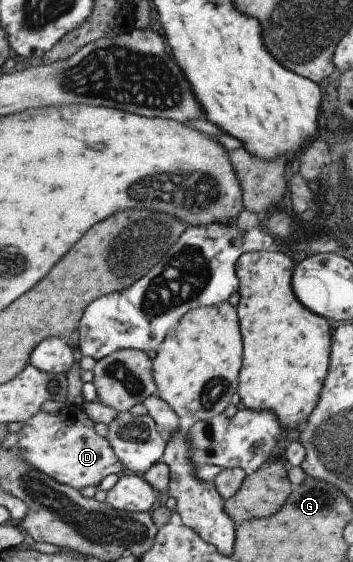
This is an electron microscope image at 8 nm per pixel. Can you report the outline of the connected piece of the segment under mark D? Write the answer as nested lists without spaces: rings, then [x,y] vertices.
[[[81,406],[63,407],[58,414],[47,414],[41,410],[18,432],[21,439],[16,444],[16,453],[32,463],[36,470],[49,474],[65,485],[78,490],[98,486],[110,474],[120,474],[125,464],[118,458],[110,441],[96,432],[94,424]]]

